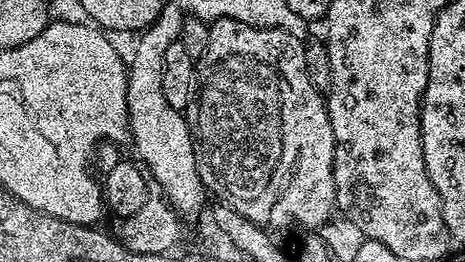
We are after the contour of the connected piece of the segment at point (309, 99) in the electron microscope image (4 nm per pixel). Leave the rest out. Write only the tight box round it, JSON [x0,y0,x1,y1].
[186,18,336,232]

